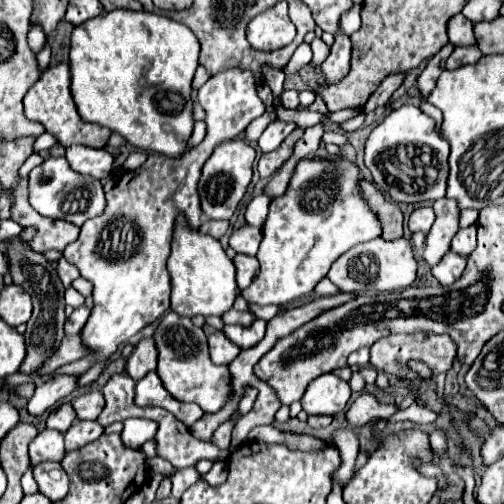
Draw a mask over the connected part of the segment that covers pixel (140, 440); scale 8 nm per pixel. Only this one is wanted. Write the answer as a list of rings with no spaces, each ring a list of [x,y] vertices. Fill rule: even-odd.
[[[128,418],[124,420],[124,430],[122,430],[122,442],[126,448],[142,448],[144,442],[148,442],[156,434],[158,426],[152,420],[144,418]]]

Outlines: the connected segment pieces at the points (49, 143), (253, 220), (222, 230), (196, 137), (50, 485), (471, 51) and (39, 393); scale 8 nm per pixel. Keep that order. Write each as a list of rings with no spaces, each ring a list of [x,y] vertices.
[[[46,132],[40,135],[34,143],[34,151],[40,152],[42,150],[48,150],[56,144],[56,138],[50,133]]]
[[[264,194],[256,196],[256,198],[248,204],[248,208],[246,208],[246,224],[260,228],[260,226],[266,222],[268,204],[270,204],[270,200],[268,200]]]
[[[208,220],[208,222],[202,224],[202,232],[206,232],[206,234],[210,234],[212,238],[220,240],[220,238],[226,234],[228,226],[230,226],[228,220]]]
[[[198,120],[198,122],[194,124],[194,134],[192,134],[190,142],[188,142],[188,148],[198,146],[198,144],[204,140],[204,136],[206,136],[206,122],[204,122],[204,120]]]
[[[42,462],[34,466],[34,480],[38,482],[40,492],[52,502],[68,494],[68,474],[60,466],[60,462]]]
[[[458,46],[458,48],[452,52],[452,56],[448,58],[446,68],[456,70],[456,68],[466,66],[466,64],[476,64],[480,58],[482,58],[482,52],[480,52],[478,46]]]
[[[50,376],[42,386],[36,388],[34,396],[28,402],[28,412],[32,416],[42,416],[54,404],[64,400],[76,390],[76,376]]]

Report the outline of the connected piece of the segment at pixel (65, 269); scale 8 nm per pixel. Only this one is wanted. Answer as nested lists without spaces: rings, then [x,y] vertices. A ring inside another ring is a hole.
[[[60,258],[60,260],[58,260],[58,276],[60,276],[62,284],[68,288],[68,286],[80,276],[80,272],[78,272],[78,268],[72,266],[66,258]]]

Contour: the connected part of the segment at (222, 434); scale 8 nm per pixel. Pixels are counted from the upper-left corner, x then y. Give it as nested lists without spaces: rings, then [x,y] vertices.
[[[224,422],[212,436],[212,444],[220,446],[220,450],[228,450],[230,448],[230,432],[232,432],[234,424],[232,422]]]

